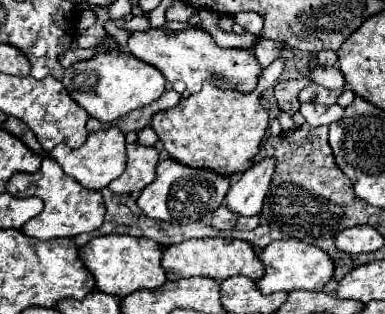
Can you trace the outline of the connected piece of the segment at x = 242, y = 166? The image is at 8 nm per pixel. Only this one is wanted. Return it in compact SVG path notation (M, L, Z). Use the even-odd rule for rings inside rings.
M283 49L281 55L263 69L259 87L253 93L239 95L239 91L223 91L217 85L203 83L199 93L181 99L181 103L169 111L157 113L151 127L159 135L169 157L181 165L211 169L223 177L245 173L251 167L251 159L259 153L259 145L269 125L269 115L259 103L259 93L277 81L291 57L293 51Z

